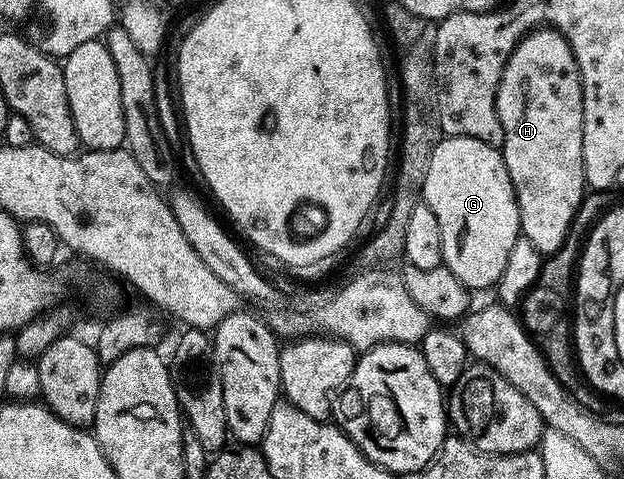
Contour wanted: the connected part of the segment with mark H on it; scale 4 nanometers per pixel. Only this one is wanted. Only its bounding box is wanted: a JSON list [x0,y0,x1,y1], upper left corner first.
[497,25,587,257]

